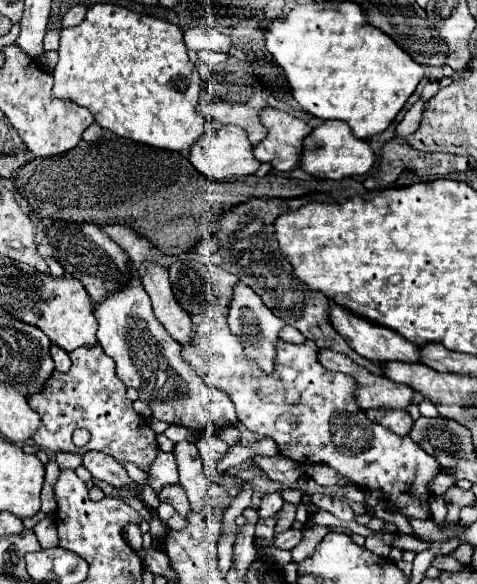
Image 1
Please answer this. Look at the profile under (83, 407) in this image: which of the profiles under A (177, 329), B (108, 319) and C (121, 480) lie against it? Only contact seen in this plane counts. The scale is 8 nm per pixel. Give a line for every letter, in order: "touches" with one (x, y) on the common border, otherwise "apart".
A: apart
B: touches (114, 365)
C: touches (105, 454)

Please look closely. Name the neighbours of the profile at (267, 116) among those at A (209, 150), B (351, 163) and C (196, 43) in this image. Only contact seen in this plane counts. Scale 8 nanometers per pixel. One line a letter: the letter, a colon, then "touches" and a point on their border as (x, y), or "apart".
A: touches (255, 156)
B: touches (302, 146)
C: apart

